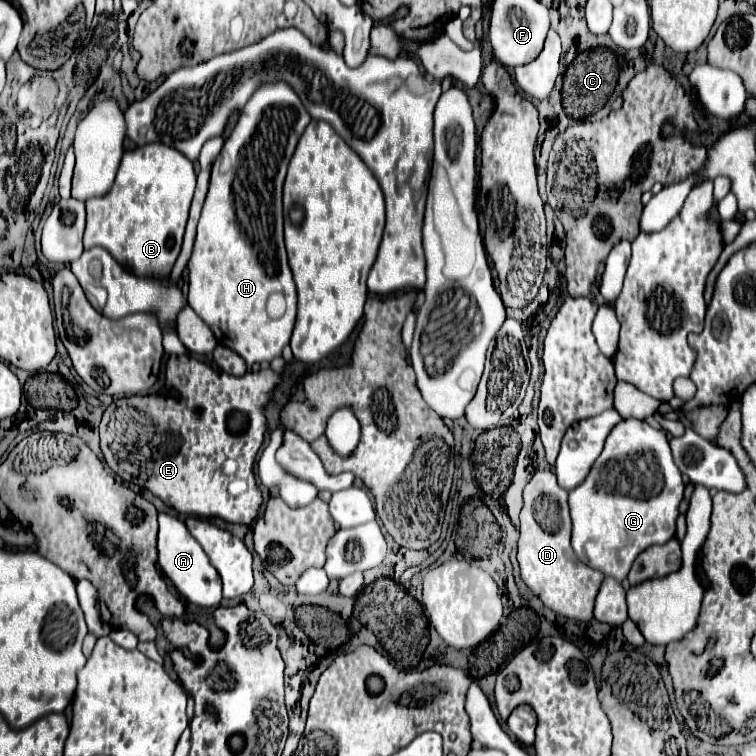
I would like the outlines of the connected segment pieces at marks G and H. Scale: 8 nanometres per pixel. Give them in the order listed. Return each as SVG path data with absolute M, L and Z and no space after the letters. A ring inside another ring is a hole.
M623 419L611 429L605 449L595 461L587 479L569 491L569 507L573 519L571 545L579 561L597 571L603 571L617 581L623 581L635 561L635 557L649 545L663 545L675 537L675 521L679 515L679 503L683 499L683 479L673 463L669 441L663 431L653 429L647 421Z
M265 83L243 107L239 121L225 141L219 157L213 163L211 185L203 205L203 213L197 227L195 249L189 259L189 305L193 311L211 327L217 341L237 351L247 365L261 361L273 361L281 355L283 347L289 345L291 331L295 325L295 283L287 263L283 243L283 181L289 159L297 147L301 133L311 121L297 93L285 83ZM271 293L283 293L287 299L287 311L279 319L267 315L265 303Z

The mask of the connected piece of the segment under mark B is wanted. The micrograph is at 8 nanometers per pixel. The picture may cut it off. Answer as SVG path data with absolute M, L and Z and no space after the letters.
M149 143L125 151L111 191L87 201L85 249L95 245L107 249L121 267L137 277L167 277L181 251L193 191L193 163L177 149L163 143Z

